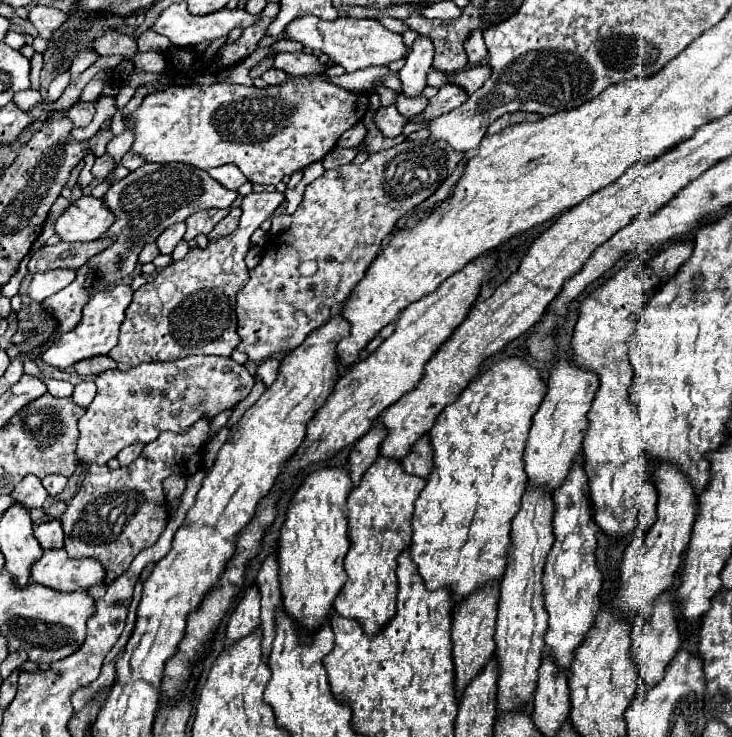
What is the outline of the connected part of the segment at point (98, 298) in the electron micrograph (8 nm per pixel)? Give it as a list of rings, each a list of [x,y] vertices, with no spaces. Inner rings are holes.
[[[114,284],[114,286],[108,286],[106,290],[96,292],[90,298],[90,302],[84,306],[84,310],[82,310],[84,316],[82,316],[80,324],[72,332],[60,336],[46,352],[42,352],[40,360],[48,366],[66,370],[78,360],[108,354],[112,350],[112,346],[116,346],[116,342],[118,342],[118,328],[124,322],[124,312],[130,306],[130,302],[132,302],[132,288],[128,284]]]

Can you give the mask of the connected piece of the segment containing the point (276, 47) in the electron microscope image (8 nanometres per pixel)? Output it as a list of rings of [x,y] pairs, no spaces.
[[[282,40],[271,45],[271,49],[274,52],[296,52],[302,51],[304,46],[299,42],[294,42],[290,40]]]

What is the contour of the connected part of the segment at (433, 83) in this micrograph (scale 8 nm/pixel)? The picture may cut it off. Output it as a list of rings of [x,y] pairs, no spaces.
[[[430,68],[427,76],[427,86],[440,88],[442,85],[448,82],[448,74]]]

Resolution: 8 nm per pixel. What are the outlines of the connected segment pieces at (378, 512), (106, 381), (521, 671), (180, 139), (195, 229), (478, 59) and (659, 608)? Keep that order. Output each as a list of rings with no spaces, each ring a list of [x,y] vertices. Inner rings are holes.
[[[378,456],[362,476],[360,484],[352,488],[348,496],[350,550],[344,558],[348,582],[336,596],[334,608],[340,616],[356,618],[362,628],[372,634],[378,632],[396,612],[396,558],[402,548],[410,546],[410,520],[414,514],[414,500],[416,494],[420,494],[424,488],[424,482],[424,478],[406,474],[398,460]]]
[[[188,356],[174,362],[138,364],[126,372],[106,370],[104,374],[94,378],[94,384],[98,388],[96,398],[86,408],[86,414],[78,420],[80,440],[76,448],[76,458],[78,458],[78,464],[82,466],[106,464],[126,446],[132,446],[138,442],[140,444],[154,442],[158,434],[164,430],[184,432],[202,416],[212,418],[226,408],[234,408],[238,402],[242,402],[250,394],[254,386],[254,376],[242,364],[236,364],[232,358],[226,358],[226,356]]]
[[[526,486],[522,506],[512,520],[510,548],[506,558],[506,570],[500,582],[500,602],[496,620],[496,660],[500,666],[498,680],[498,710],[506,712],[516,706],[528,704],[538,680],[538,666],[544,652],[546,634],[546,610],[542,602],[542,568],[546,554],[552,548],[552,496],[544,486]]]
[[[296,78],[270,88],[216,82],[210,86],[168,86],[152,92],[132,114],[124,116],[124,124],[126,130],[134,134],[130,152],[142,156],[146,162],[182,162],[200,170],[236,164],[252,184],[276,186],[284,176],[322,160],[334,148],[344,130],[364,118],[366,110],[366,94],[350,92],[324,80],[310,82],[306,78]]]
[[[212,208],[212,210],[198,210],[194,212],[192,216],[186,218],[186,234],[184,234],[184,240],[190,242],[194,236],[198,234],[210,234],[210,230],[224,218],[228,216],[228,208],[226,210],[218,210],[218,208]]]
[[[476,30],[476,34],[472,34],[472,38],[468,38],[468,58],[470,58],[470,64],[474,66],[488,66],[488,50],[484,46],[484,38],[482,38],[482,32]]]
[[[664,590],[652,604],[650,618],[640,626],[640,630],[632,628],[632,658],[636,662],[638,674],[642,678],[642,684],[654,686],[662,674],[668,662],[674,658],[674,654],[680,648],[680,632],[678,632],[678,620],[676,620],[676,602],[672,598],[670,590]]]

